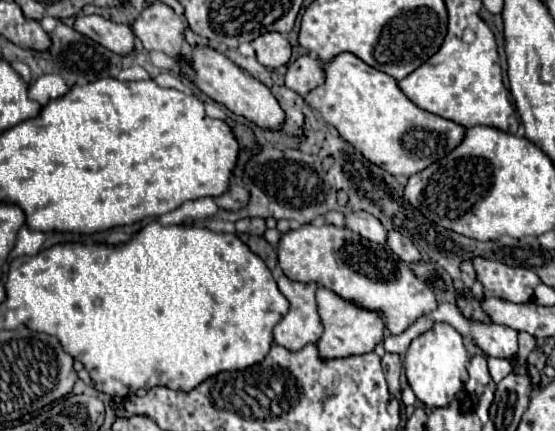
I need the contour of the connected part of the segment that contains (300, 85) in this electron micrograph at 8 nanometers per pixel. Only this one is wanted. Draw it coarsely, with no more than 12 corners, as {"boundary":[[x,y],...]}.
{"boundary":[[299,57],[285,85],[301,95],[325,83],[321,59]]}

